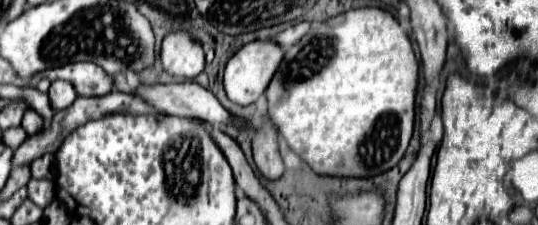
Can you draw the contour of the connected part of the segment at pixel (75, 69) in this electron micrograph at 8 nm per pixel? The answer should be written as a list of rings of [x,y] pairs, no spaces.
[[[90,61],[68,63],[64,67],[44,71],[42,75],[32,77],[28,85],[34,87],[36,79],[42,79],[42,77],[66,79],[76,87],[78,95],[82,95],[82,97],[102,97],[102,95],[114,91],[114,77],[108,75],[106,71],[102,71],[102,67],[98,67],[96,63],[90,63]]]

